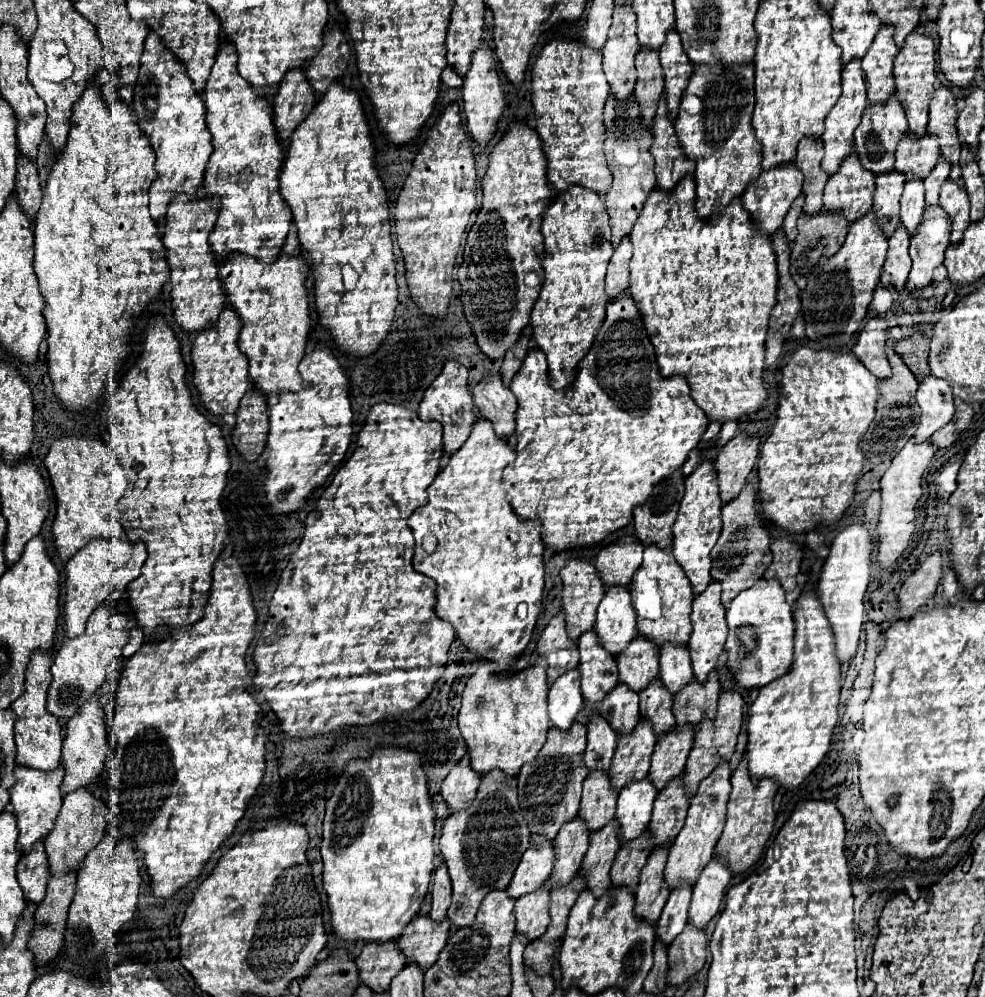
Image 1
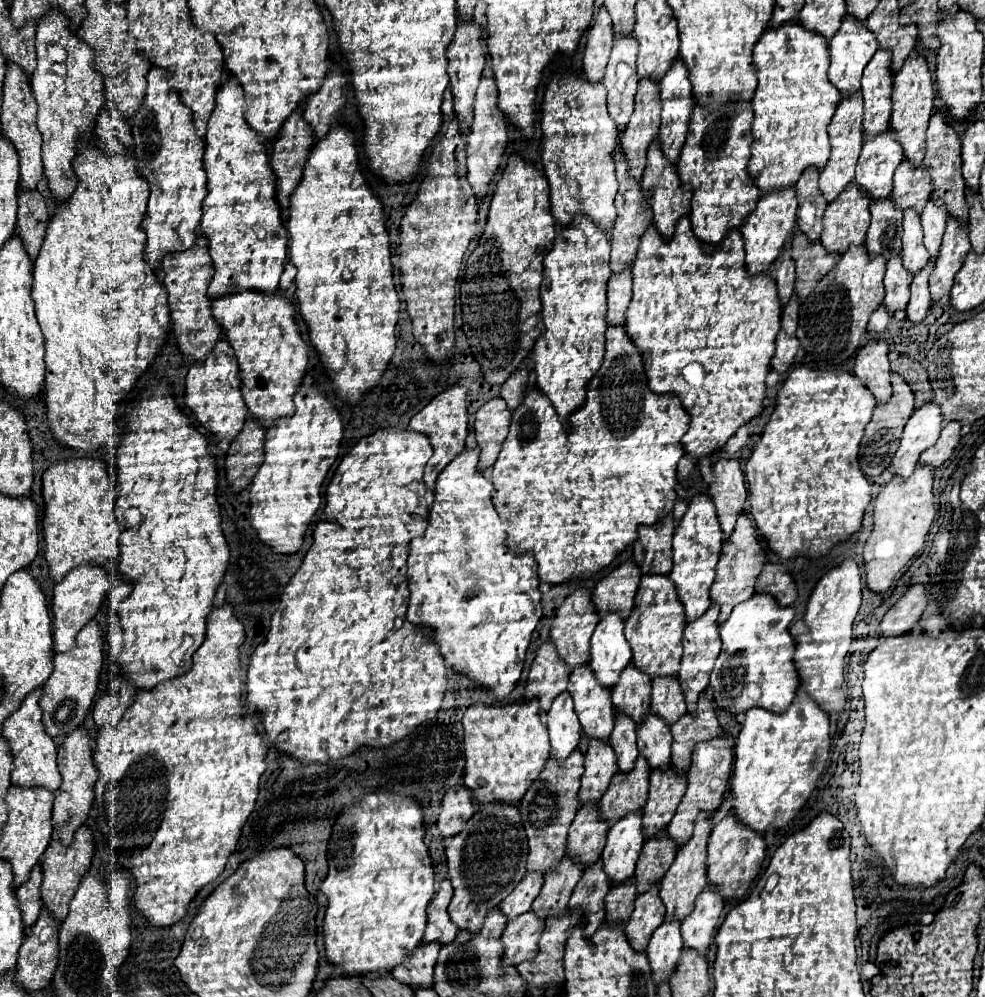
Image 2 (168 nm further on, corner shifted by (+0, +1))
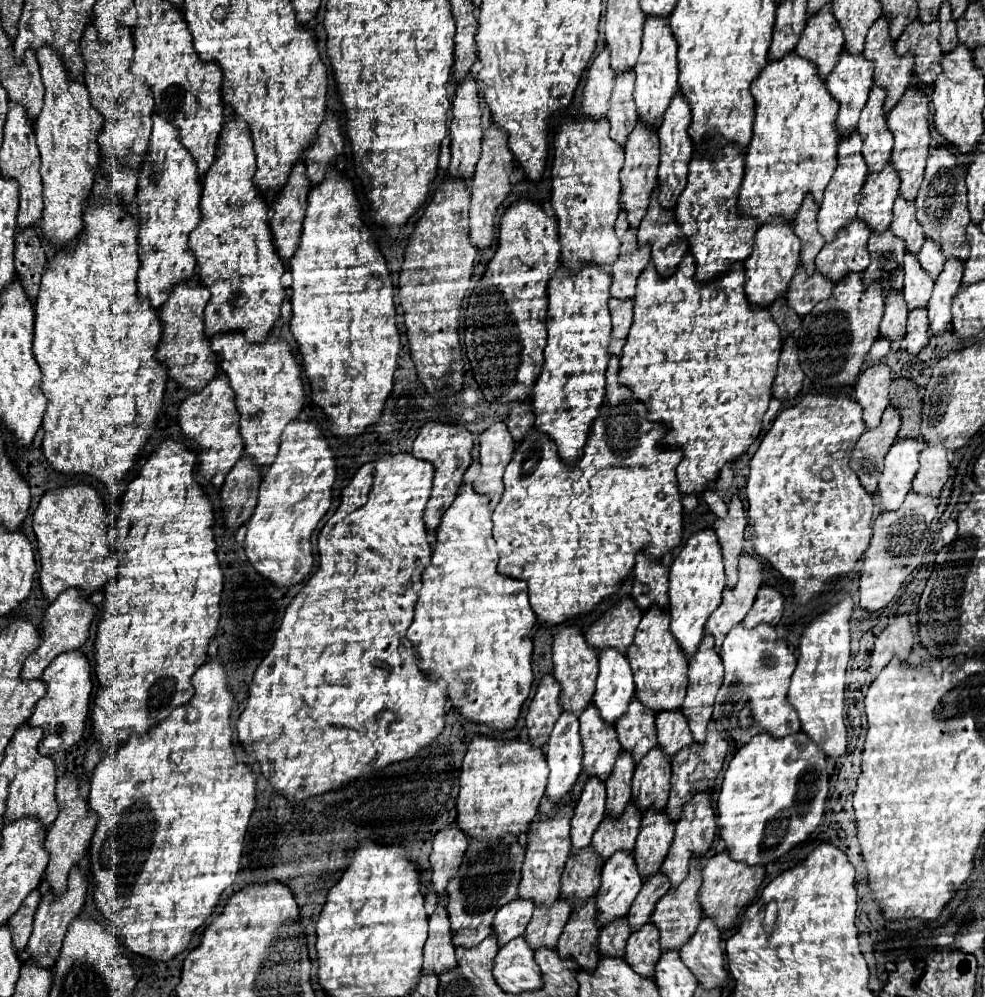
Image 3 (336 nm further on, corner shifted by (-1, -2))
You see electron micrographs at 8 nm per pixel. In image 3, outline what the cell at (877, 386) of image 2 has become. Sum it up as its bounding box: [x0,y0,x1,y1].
[855,363,891,429]

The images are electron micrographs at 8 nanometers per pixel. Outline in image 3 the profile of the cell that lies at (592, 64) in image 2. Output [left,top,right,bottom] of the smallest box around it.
[583,49,613,121]

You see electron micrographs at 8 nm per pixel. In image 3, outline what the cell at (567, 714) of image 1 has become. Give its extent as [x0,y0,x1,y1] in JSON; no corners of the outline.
[545,713,581,803]

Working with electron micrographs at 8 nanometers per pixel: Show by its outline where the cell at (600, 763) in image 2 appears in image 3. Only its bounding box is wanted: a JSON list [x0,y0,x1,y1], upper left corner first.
[571,779,605,855]

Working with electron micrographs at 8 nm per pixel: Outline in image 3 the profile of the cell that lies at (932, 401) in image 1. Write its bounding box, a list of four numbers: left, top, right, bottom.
[879,439,921,511]

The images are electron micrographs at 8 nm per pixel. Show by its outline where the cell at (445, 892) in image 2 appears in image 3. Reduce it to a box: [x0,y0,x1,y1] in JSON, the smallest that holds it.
[423,907,457,975]

